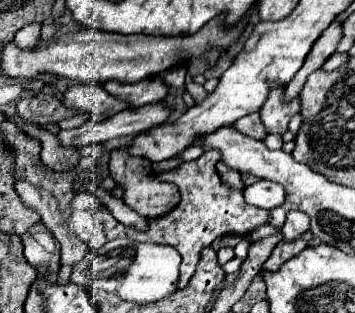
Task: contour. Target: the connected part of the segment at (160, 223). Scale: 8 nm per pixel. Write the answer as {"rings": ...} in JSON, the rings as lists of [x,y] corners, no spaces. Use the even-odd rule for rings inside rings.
{"rings":[[[207,149],[199,159],[183,163],[179,169],[157,175],[161,181],[173,181],[179,191],[181,191],[181,203],[167,215],[167,217],[159,217],[153,219],[149,223],[149,231],[139,233],[131,227],[125,227],[121,223],[115,221],[115,217],[103,209],[97,213],[97,219],[103,223],[107,239],[117,239],[117,237],[129,237],[133,241],[143,241],[143,243],[157,243],[157,245],[171,245],[179,251],[179,255],[183,257],[181,267],[179,267],[179,285],[185,287],[189,283],[189,279],[195,273],[195,265],[201,257],[201,251],[205,247],[209,247],[217,237],[221,235],[245,235],[251,229],[269,223],[271,215],[265,209],[253,207],[245,201],[243,191],[225,185],[219,175],[217,175],[217,161],[221,159],[219,149]]]}

